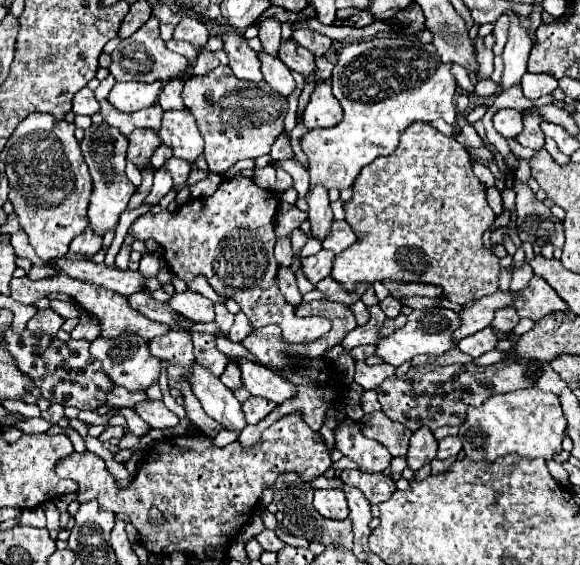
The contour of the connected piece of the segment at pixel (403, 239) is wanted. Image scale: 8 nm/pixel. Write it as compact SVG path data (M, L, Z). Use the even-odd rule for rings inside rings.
M414 122L410 124L402 136L400 136L400 144L398 148L390 154L390 156L380 156L376 158L374 162L370 162L368 166L364 166L364 170L360 172L360 178L356 178L356 186L352 188L352 200L348 204L344 204L344 210L346 210L346 222L352 226L354 234L358 236L356 244L352 244L346 252L340 252L336 254L336 260L334 260L334 268L332 268L332 278L348 292L354 292L360 284L368 284L372 286L374 282L382 282L382 280L396 280L396 282L424 282L424 284L434 284L434 286L440 286L444 290L444 298L450 300L450 302L456 302L456 304L468 304L476 298L482 298L482 296L488 296L488 294L494 294L498 290L498 270L500 270L500 264L498 264L498 258L484 248L482 244L482 234L494 224L496 220L496 214L492 212L492 208L488 206L486 202L486 186L474 176L472 172L472 160L470 160L470 154L468 150L456 142L454 138L448 138L444 136L442 132L438 132L436 128L432 128L428 122Z

